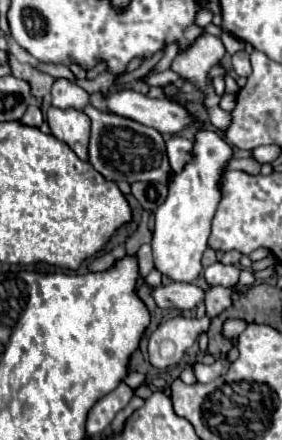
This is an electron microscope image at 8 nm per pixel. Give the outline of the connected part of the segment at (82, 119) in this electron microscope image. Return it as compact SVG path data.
M49 108L47 122L49 122L51 134L57 140L65 142L81 160L87 160L87 142L89 142L91 120L85 112Z

